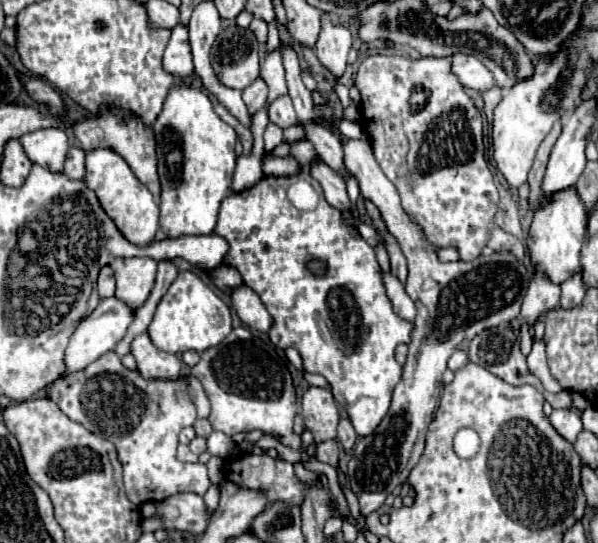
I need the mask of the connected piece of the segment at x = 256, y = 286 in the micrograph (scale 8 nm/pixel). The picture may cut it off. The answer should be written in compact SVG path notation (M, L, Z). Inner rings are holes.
M313 163L303 165L297 175L289 177L267 175L253 187L225 197L213 233L229 243L223 263L241 273L243 283L261 297L263 305L273 315L275 323L269 331L271 343L279 349L297 349L303 359L303 369L319 373L329 381L335 401L345 407L357 435L363 437L375 431L389 411L393 389L401 381L401 365L395 361L395 349L397 345L411 341L413 323L393 311L391 299L385 293L383 273L377 263L375 249L343 221L341 213L319 209L299 211L289 203L287 187L299 179L309 181L315 191L321 191L319 183L311 177L311 165ZM311 261L321 261L325 265L325 273L313 275L307 267Z

